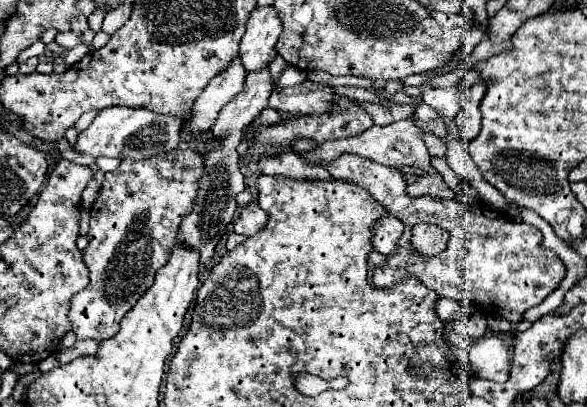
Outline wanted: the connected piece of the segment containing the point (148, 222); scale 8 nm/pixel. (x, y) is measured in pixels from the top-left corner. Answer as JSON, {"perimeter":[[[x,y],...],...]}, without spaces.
{"perimeter":[[[189,147],[147,161],[123,159],[117,171],[105,173],[101,193],[91,209],[91,241],[83,251],[83,261],[91,271],[89,285],[73,297],[69,311],[77,339],[105,341],[117,333],[121,317],[153,285],[157,269],[169,259],[179,223],[193,211],[203,173],[203,155]]]}

